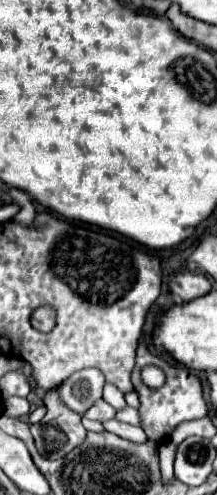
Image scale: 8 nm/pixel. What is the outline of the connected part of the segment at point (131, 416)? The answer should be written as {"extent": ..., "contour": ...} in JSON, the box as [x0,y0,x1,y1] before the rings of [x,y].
{"extent":[115,406,139,426],"contour":[[[127,406],[127,408],[121,408],[121,410],[115,412],[115,418],[139,426],[139,416],[137,416],[137,410],[135,410],[135,408],[129,408],[129,406]]]}

